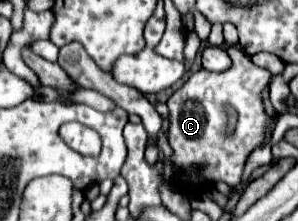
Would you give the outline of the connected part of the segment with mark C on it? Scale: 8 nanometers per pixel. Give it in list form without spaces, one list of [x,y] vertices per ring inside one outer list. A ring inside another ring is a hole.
[[[228,47],[232,69],[224,73],[196,71],[188,77],[188,81],[168,99],[168,135],[170,147],[174,155],[166,157],[178,169],[176,187],[186,195],[204,193],[210,183],[224,181],[230,187],[236,187],[246,157],[266,141],[266,129],[274,123],[274,119],[264,109],[262,91],[270,81],[270,71],[256,67],[250,57],[240,51],[240,47]],[[228,107],[236,111],[236,129],[226,135],[228,125]],[[198,165],[198,169],[192,169]],[[192,189],[192,193],[190,193]]]

